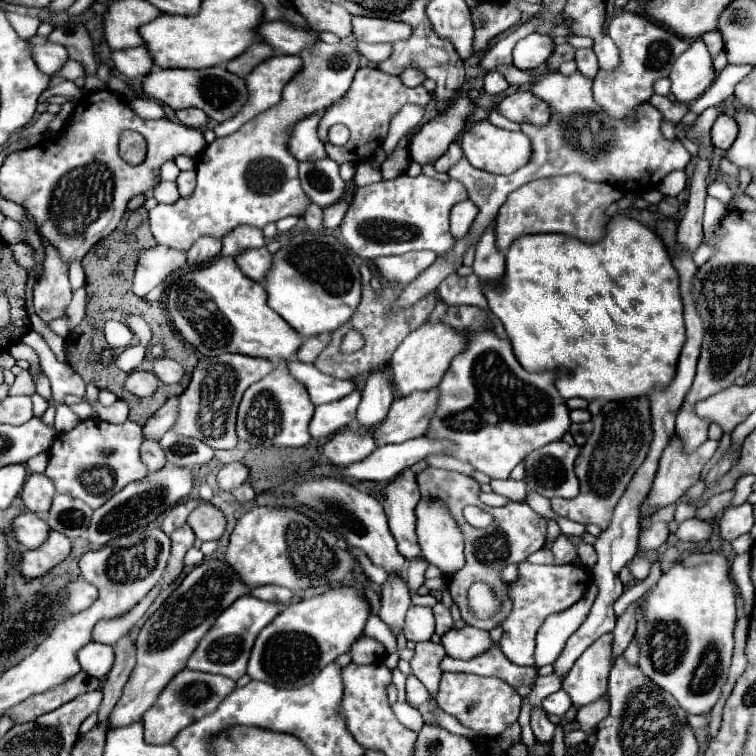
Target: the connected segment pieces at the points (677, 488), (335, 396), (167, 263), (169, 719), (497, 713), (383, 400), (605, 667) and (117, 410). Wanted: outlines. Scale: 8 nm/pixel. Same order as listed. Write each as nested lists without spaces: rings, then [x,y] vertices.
[[[673,434],[671,440],[669,440],[669,444],[663,450],[661,460],[659,460],[659,470],[655,474],[655,482],[653,482],[651,496],[647,500],[647,506],[663,508],[663,506],[669,506],[675,500],[679,500],[699,480],[703,466],[711,460],[711,456],[715,454],[717,448],[719,448],[719,440],[707,440],[703,446],[695,448],[693,452],[685,452],[683,450],[683,444],[681,444],[681,438],[677,434]]]
[[[299,360],[287,362],[287,370],[295,380],[299,380],[307,388],[311,402],[315,406],[339,400],[347,396],[349,392],[353,392],[355,388],[351,380],[339,380],[339,378],[327,376],[321,370],[317,370],[313,364],[303,364]]]
[[[155,246],[151,250],[145,250],[139,256],[135,280],[133,280],[133,292],[137,296],[149,294],[155,286],[159,286],[169,274],[185,266],[185,252],[171,250],[167,246]]]
[[[181,670],[177,672],[171,682],[163,688],[155,704],[143,714],[143,724],[145,724],[145,742],[149,744],[169,744],[181,728],[189,726],[191,722],[199,720],[201,716],[213,712],[229,692],[235,690],[235,682],[229,680],[227,676],[217,676],[217,674],[207,674],[207,672],[195,672],[195,670]]]
[[[445,672],[439,682],[437,704],[447,714],[455,716],[463,726],[481,732],[489,738],[497,738],[503,734],[513,722],[519,718],[521,696],[499,678],[485,678],[477,674],[461,674],[461,672]]]
[[[371,370],[367,384],[363,388],[361,404],[357,408],[357,424],[373,426],[375,422],[381,422],[391,402],[393,402],[393,392],[391,392],[385,372]]]
[[[613,636],[597,638],[573,664],[565,676],[563,690],[571,696],[573,704],[585,706],[607,692],[607,678],[611,670],[611,642]]]
[[[117,400],[113,406],[105,408],[101,402],[95,402],[95,408],[99,410],[99,418],[101,420],[107,420],[107,422],[115,422],[115,424],[121,424],[127,420],[127,414],[129,414],[129,408],[123,400]]]

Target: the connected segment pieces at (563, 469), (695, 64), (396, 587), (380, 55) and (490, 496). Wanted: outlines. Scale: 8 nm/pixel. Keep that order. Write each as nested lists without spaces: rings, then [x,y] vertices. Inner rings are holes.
[[[563,440],[549,442],[529,456],[525,456],[525,482],[529,490],[545,498],[561,498],[563,486],[577,486],[577,476],[573,472],[573,462],[579,454],[577,446],[569,446]]]
[[[701,40],[693,42],[691,48],[677,58],[669,74],[669,80],[671,92],[683,104],[691,104],[713,84],[715,80],[713,60],[709,56],[707,46]]]
[[[389,576],[387,582],[381,586],[381,612],[379,618],[391,626],[393,634],[403,628],[405,612],[411,606],[409,588],[403,576]]]
[[[357,42],[358,51],[370,62],[379,64],[386,60],[392,54],[391,44],[368,44],[365,42]]]
[[[480,492],[479,497],[484,504],[494,507],[505,506],[511,502],[511,500],[509,500],[508,498],[505,498],[504,496],[501,496],[493,492]]]

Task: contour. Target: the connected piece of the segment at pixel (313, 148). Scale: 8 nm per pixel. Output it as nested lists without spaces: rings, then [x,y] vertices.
[[[325,110],[309,114],[291,128],[287,148],[297,160],[321,160],[327,156],[325,146],[321,144],[319,136],[317,136],[317,126],[321,122],[323,112]]]

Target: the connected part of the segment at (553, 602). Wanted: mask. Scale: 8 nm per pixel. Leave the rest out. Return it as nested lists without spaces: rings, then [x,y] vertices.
[[[519,564],[519,578],[507,584],[507,594],[513,602],[511,614],[501,624],[503,636],[499,640],[501,650],[513,664],[521,666],[533,666],[533,652],[535,652],[535,636],[539,626],[545,622],[549,614],[563,612],[575,602],[583,598],[591,584],[591,574],[587,566],[573,566],[573,564],[561,564],[561,566],[541,566],[541,564]]]

